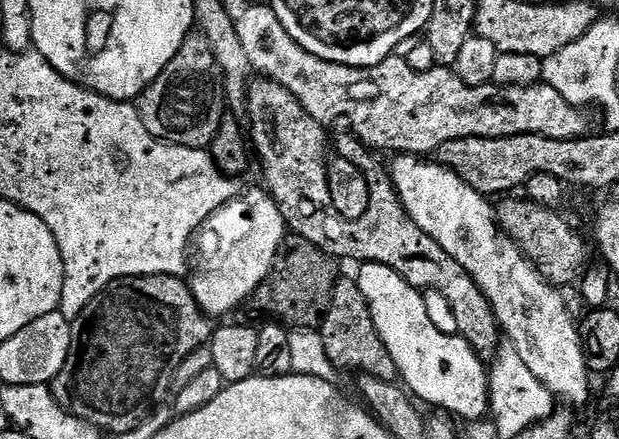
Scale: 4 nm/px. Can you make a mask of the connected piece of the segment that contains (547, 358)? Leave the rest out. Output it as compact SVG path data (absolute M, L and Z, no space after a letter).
M398 154L388 164L390 181L398 191L404 210L440 246L444 246L447 254L452 254L460 266L480 286L480 290L488 298L492 310L498 319L498 327L504 333L505 339L513 344L520 358L528 365L528 370L540 378L540 382L559 401L567 400L567 405L586 404L590 400L590 379L592 373L586 366L586 355L582 349L582 333L575 317L568 314L562 301L562 293L555 285L548 283L532 261L522 255L522 249L514 243L512 237L502 231L496 208L487 197L481 196L475 188L468 186L459 176L443 164L418 154Z

